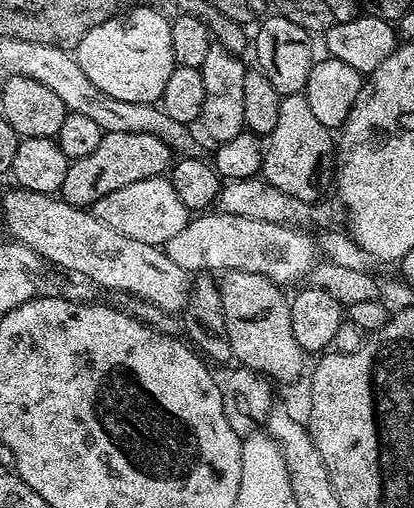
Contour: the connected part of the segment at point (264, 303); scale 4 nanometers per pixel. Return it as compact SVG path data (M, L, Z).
M228 271L223 277L219 284L232 359L277 384L294 382L304 371L306 353L294 341L294 329L290 329L289 296L284 296L276 283L256 272Z

